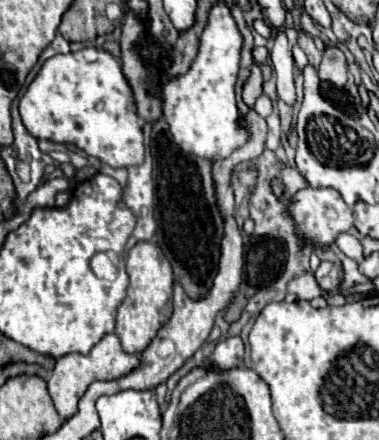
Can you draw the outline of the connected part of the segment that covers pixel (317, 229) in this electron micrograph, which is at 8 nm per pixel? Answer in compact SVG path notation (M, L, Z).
M302 188L296 192L294 200L288 206L290 220L294 226L294 234L298 240L304 240L304 244L310 244L314 248L330 248L338 234L348 232L354 226L352 208L342 200L342 196L332 188Z

